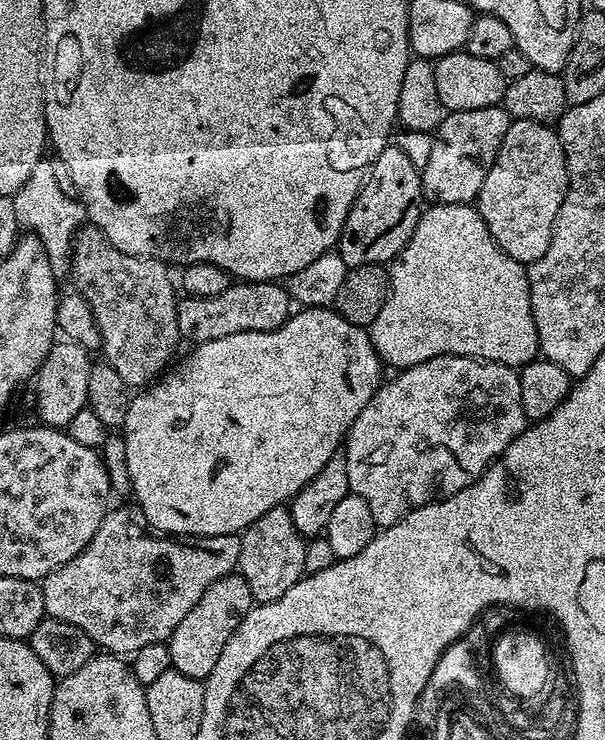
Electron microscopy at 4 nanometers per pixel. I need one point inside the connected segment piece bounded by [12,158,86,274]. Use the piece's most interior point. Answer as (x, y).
(44, 210)

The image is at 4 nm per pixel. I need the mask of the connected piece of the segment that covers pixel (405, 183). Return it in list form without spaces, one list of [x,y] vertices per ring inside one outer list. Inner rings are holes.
[[[395,146],[384,148],[366,170],[360,192],[354,198],[340,231],[338,253],[345,266],[350,269],[367,264],[387,265],[393,260],[406,246],[410,234],[414,234],[423,200],[420,169],[402,154],[402,150]]]

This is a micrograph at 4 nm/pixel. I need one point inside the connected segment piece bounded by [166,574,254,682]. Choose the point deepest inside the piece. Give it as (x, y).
(195, 645)

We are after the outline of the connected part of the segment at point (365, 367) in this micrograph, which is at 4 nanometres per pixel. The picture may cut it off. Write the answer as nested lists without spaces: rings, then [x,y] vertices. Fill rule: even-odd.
[[[301,307],[293,311],[282,326],[269,332],[230,334],[230,338],[218,338],[205,344],[196,344],[193,349],[180,365],[177,363],[169,367],[159,379],[131,397],[122,427],[126,444],[126,465],[129,467],[132,483],[131,495],[136,496],[135,503],[144,515],[145,521],[157,533],[173,538],[235,536],[243,533],[244,529],[254,522],[258,522],[258,518],[262,518],[266,510],[287,505],[293,496],[297,496],[315,478],[318,470],[322,470],[322,466],[326,466],[326,462],[330,462],[330,458],[341,451],[354,418],[362,414],[362,406],[370,402],[370,398],[382,383],[382,361],[372,346],[371,335],[357,324],[342,318],[340,313],[331,307]]]

